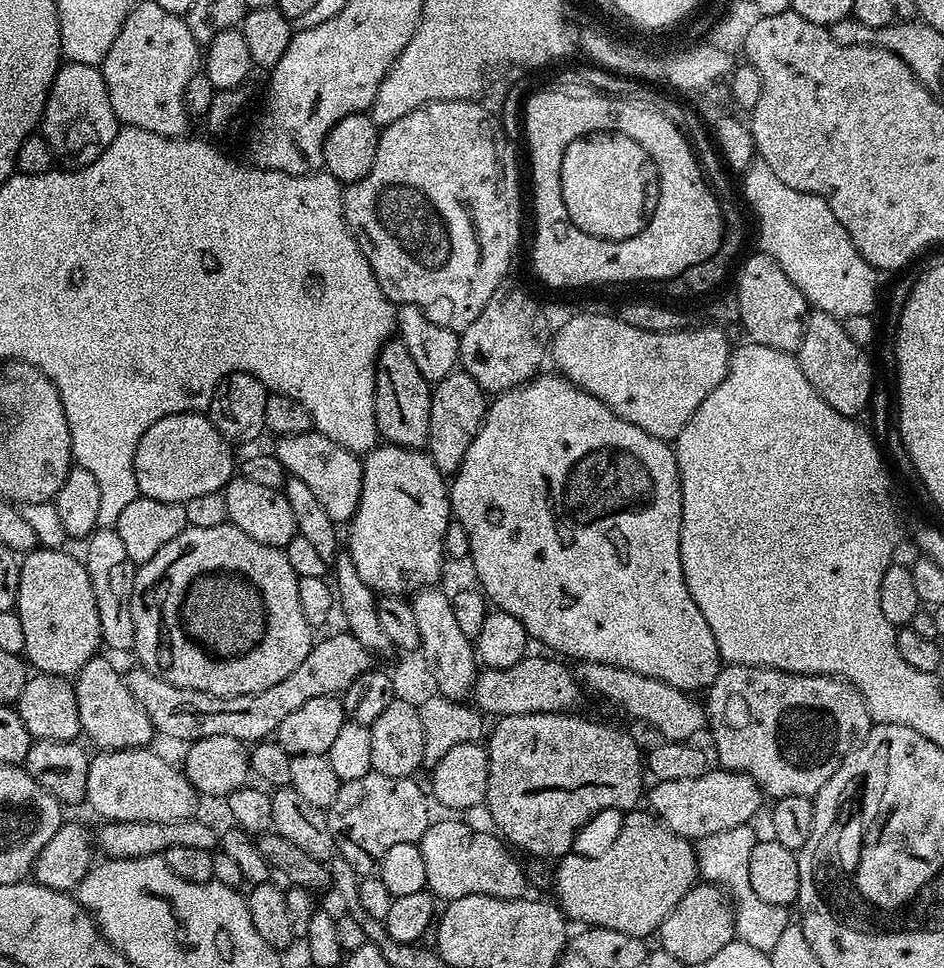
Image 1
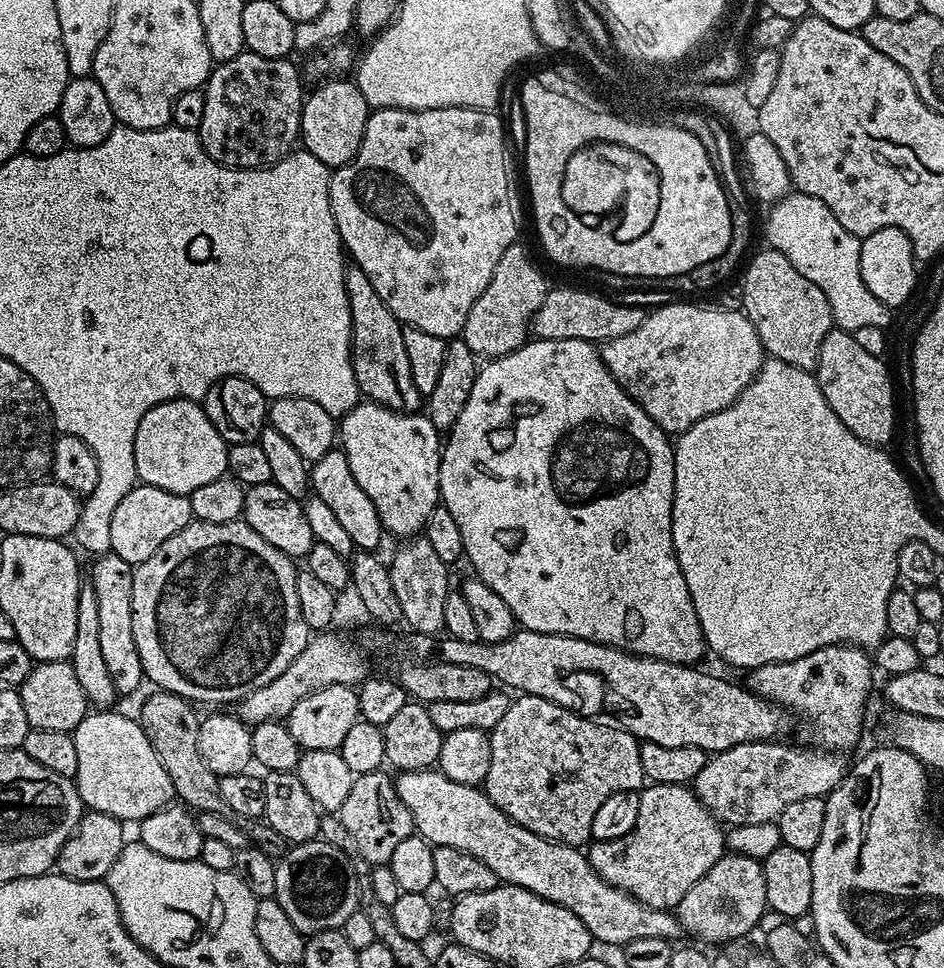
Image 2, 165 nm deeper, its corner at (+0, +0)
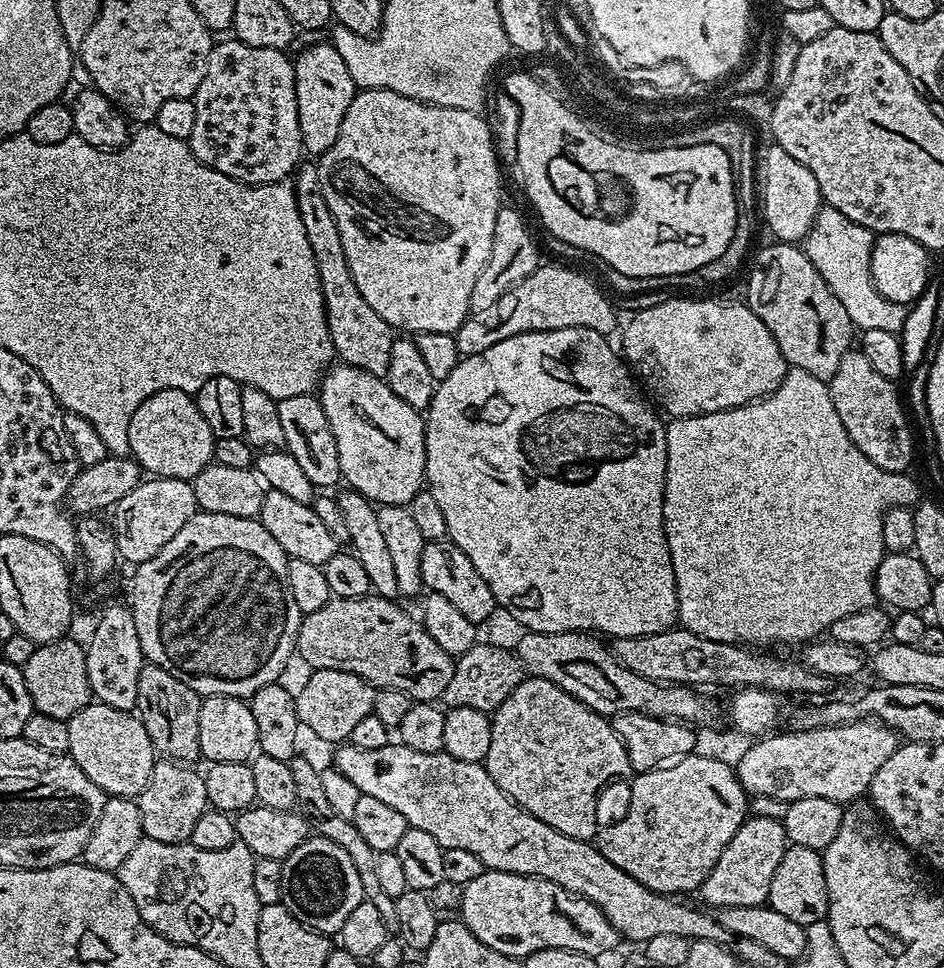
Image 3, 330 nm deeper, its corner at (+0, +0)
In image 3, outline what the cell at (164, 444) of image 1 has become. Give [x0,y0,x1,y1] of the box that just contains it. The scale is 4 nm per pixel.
[128,390,216,482]

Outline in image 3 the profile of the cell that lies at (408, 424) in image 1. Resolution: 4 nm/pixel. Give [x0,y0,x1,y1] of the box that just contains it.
[294,163,394,377]

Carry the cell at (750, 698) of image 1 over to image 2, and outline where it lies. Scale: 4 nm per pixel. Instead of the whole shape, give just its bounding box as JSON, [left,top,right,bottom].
[746,644,874,754]

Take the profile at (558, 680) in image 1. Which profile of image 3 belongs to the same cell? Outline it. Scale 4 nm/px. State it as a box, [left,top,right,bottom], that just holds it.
[296,594,456,702]

